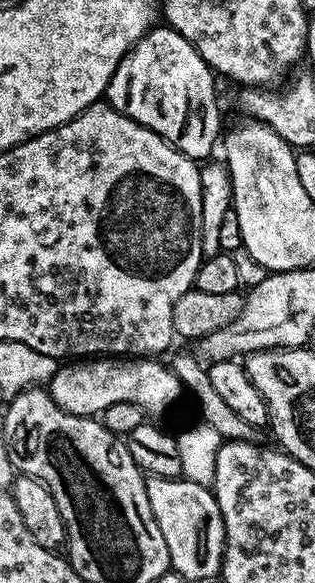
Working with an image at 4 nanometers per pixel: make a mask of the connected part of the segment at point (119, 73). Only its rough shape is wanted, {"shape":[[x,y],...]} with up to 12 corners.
{"shape":[[151,28],[104,97],[178,149],[219,144],[216,74],[175,29]]}

